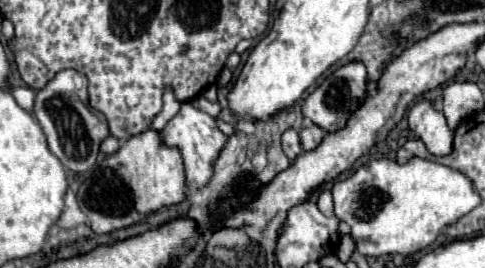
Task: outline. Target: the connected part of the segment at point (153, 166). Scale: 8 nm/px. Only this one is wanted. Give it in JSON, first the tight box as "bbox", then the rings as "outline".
{"bbox":[77,129,185,233],"outline":[[[149,129],[123,143],[123,147],[107,155],[91,177],[81,183],[77,191],[77,201],[81,211],[89,219],[93,233],[109,233],[139,223],[147,213],[153,213],[165,205],[175,205],[185,199],[185,169],[181,151],[169,147],[163,141],[161,131]]]}

